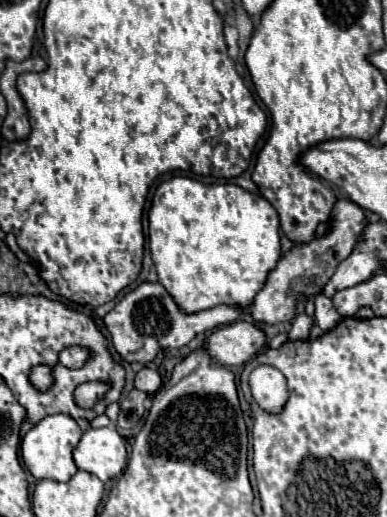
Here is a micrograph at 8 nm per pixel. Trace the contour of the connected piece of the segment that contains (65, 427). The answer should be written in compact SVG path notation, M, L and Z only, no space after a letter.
M51 414L45 416L41 422L37 422L21 440L21 458L27 466L27 470L37 478L47 478L55 482L69 482L69 478L77 472L77 466L73 462L73 448L81 440L81 428L79 424L67 416L67 414Z

